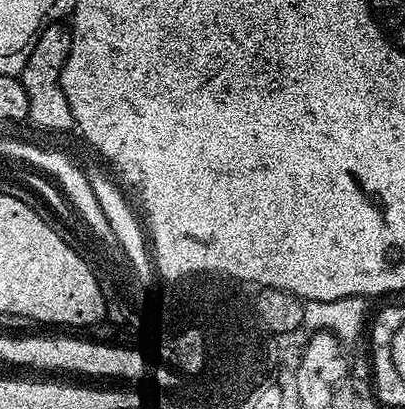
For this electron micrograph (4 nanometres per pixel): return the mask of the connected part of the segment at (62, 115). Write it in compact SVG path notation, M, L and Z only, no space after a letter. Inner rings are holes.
M59 21L49 23L40 31L21 72L25 93L29 97L27 119L29 123L40 127L43 131L67 131L75 127L75 118L69 109L69 101L65 97L61 85L61 73L65 61L69 57L70 48L70 26Z

